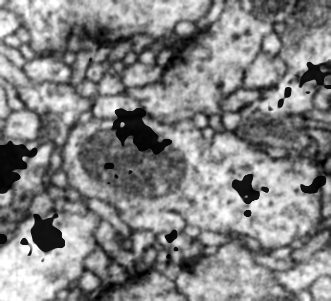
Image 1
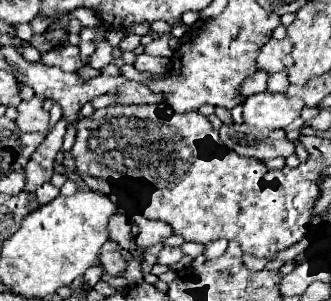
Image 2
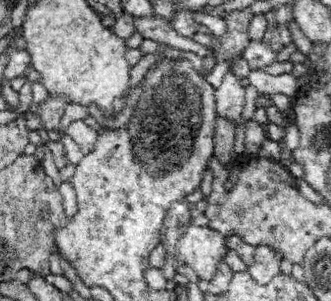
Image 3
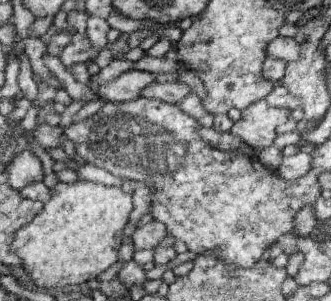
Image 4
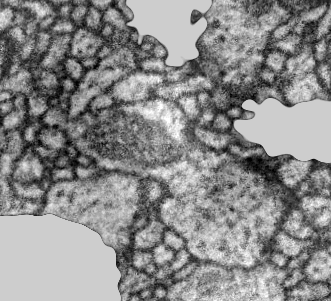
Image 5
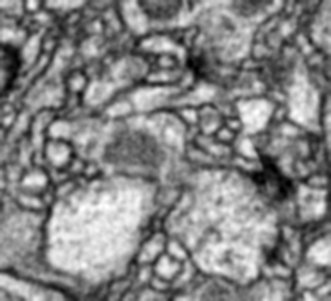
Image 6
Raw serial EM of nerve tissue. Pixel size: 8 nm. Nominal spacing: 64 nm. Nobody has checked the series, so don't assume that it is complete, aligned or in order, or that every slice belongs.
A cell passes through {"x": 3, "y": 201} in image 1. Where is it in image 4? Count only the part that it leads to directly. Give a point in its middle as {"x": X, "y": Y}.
{"x": 27, "y": 168}

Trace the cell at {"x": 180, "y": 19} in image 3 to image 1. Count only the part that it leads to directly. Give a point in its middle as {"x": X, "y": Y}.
{"x": 23, "y": 125}

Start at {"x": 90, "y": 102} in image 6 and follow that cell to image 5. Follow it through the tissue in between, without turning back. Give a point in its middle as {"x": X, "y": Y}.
{"x": 122, "y": 63}

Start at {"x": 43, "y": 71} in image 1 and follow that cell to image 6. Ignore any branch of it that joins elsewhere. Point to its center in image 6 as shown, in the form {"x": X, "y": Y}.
{"x": 95, "y": 47}

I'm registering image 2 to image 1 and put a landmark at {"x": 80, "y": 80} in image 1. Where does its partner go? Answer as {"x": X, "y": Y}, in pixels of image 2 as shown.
{"x": 88, "y": 70}

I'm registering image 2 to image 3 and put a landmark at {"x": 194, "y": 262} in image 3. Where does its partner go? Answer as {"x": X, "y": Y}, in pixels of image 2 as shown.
{"x": 277, "y": 123}

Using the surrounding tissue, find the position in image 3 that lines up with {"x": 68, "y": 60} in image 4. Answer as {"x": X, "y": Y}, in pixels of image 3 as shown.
{"x": 255, "y": 52}

